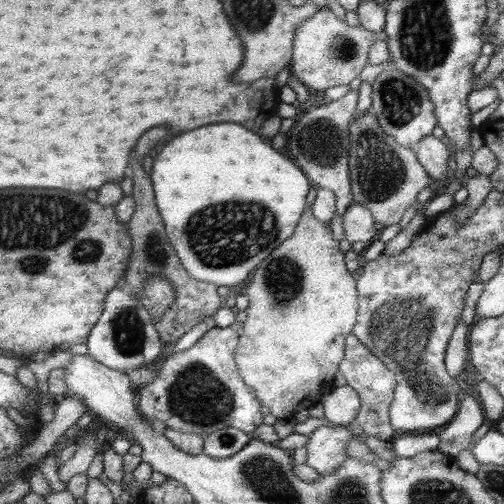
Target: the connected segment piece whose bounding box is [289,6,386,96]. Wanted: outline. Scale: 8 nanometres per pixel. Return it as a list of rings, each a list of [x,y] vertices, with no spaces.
[[[319,7],[314,16],[302,22],[294,32],[293,55],[289,64],[291,76],[308,87],[316,96],[331,86],[350,84],[368,63],[370,47],[376,39],[386,40],[384,31],[377,34],[366,28],[353,27],[340,20],[330,8]]]

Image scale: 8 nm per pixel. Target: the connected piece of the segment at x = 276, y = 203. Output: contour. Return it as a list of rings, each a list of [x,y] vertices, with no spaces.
[[[220,122],[220,124],[210,124],[210,126],[200,126],[196,130],[190,130],[186,134],[176,136],[170,144],[162,148],[162,152],[156,156],[153,162],[152,173],[150,175],[155,192],[155,204],[158,212],[165,224],[165,232],[169,238],[170,244],[174,247],[182,267],[186,273],[199,282],[212,282],[216,286],[236,286],[248,278],[248,274],[274,250],[278,248],[290,234],[294,232],[302,213],[307,206],[306,198],[310,190],[310,180],[304,174],[300,167],[292,160],[278,154],[274,148],[264,144],[256,134],[246,130],[240,124],[230,124],[230,122]]]

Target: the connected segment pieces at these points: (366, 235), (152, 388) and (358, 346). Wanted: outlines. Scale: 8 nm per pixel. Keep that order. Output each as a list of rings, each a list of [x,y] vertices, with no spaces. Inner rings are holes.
[[[353,200],[348,206],[348,210],[342,216],[343,228],[346,240],[354,242],[364,242],[370,244],[378,237],[376,221],[373,219],[368,207],[362,206]]]
[[[214,326],[208,330],[194,346],[184,352],[168,356],[162,368],[158,370],[158,376],[154,382],[148,383],[142,390],[139,390],[136,397],[136,408],[139,416],[146,422],[153,424],[155,420],[164,422],[164,426],[176,430],[176,432],[192,432],[201,437],[206,437],[220,428],[232,426],[251,435],[260,424],[262,424],[263,414],[261,405],[254,398],[254,394],[242,380],[242,376],[236,370],[234,362],[234,350],[237,348],[239,335],[232,328],[219,328]]]
[[[354,334],[347,337],[345,343],[344,359],[339,364],[346,382],[350,385],[361,399],[361,408],[352,424],[360,426],[364,432],[370,436],[375,436],[380,440],[390,440],[395,435],[395,430],[390,424],[389,411],[394,401],[396,390],[396,375],[388,369],[374,353],[362,343]]]

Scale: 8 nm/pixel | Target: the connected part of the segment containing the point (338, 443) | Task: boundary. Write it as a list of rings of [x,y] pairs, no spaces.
[[[320,426],[308,435],[306,443],[306,464],[317,470],[320,475],[334,471],[348,454],[346,445],[352,436],[365,440],[366,434],[354,434],[347,426]]]

